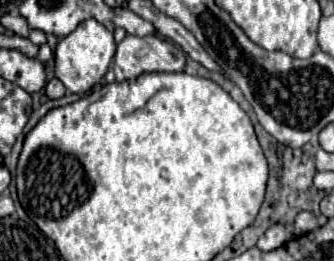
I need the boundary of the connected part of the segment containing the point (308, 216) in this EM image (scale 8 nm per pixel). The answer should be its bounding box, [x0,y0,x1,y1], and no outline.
[294,212,318,236]

